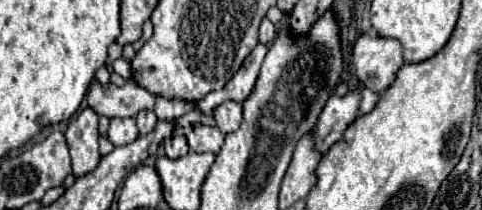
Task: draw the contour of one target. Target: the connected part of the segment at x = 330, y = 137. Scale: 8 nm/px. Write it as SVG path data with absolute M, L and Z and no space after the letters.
M360 89L350 91L344 97L336 97L336 95L330 97L314 129L314 143L318 153L324 155L330 149L330 145L342 139L346 127L356 119L358 103L360 103Z

